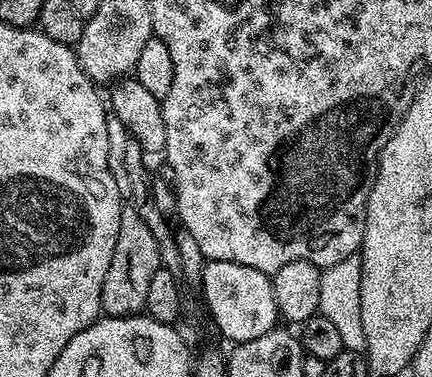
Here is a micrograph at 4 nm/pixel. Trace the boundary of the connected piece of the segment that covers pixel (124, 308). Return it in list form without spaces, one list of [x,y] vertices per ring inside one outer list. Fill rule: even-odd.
[[[132,205],[122,206],[115,253],[111,253],[111,265],[107,265],[107,277],[103,277],[102,312],[111,319],[142,314],[147,305],[149,286],[160,267],[159,245],[156,244],[154,234]]]

